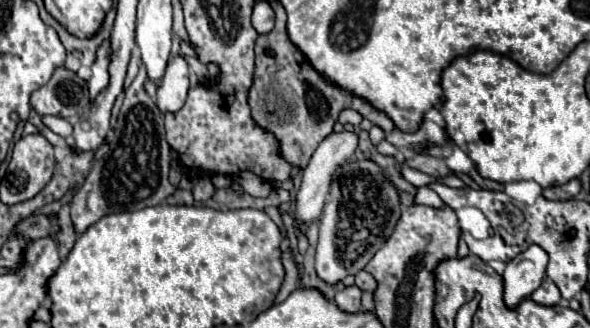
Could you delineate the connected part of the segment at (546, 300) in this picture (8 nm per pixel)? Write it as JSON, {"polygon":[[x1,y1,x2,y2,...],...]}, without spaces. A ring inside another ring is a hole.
{"polygon":[[545,280,533,294,531,294,531,300,541,304,541,306,557,306,561,302,561,294,559,294,559,288,551,282,551,280]]}

